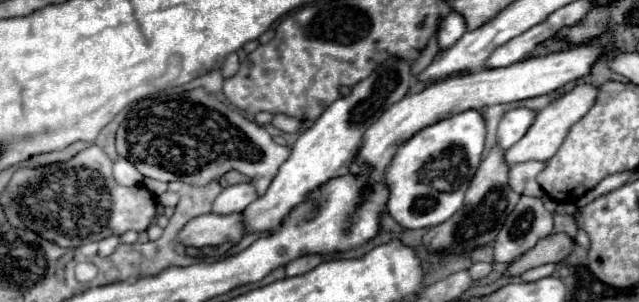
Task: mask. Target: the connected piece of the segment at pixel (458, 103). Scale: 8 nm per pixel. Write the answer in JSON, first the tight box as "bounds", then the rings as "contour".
{"bounds":[349,47,601,195],"contour":[[[577,47],[577,49],[567,49],[543,57],[527,57],[519,63],[513,63],[509,67],[501,69],[483,69],[475,71],[465,77],[455,77],[449,81],[443,81],[441,85],[431,85],[429,89],[421,93],[409,93],[397,105],[391,105],[363,135],[359,151],[349,167],[351,175],[367,175],[369,183],[363,187],[363,195],[371,191],[371,185],[375,181],[383,179],[385,167],[389,165],[395,149],[405,143],[409,137],[413,137],[417,131],[421,131],[427,125],[433,125],[441,119],[447,119],[455,113],[467,111],[467,109],[481,109],[485,105],[495,105],[495,103],[511,103],[519,99],[529,99],[537,95],[547,95],[569,81],[575,81],[583,75],[589,73],[591,65],[601,57],[601,49],[597,47]]]}

